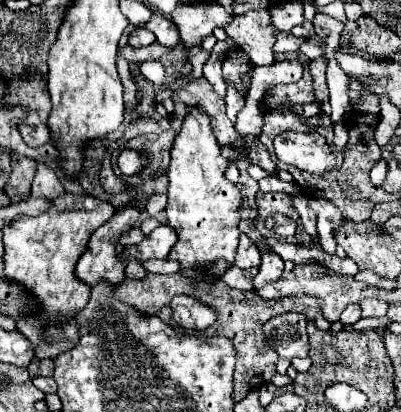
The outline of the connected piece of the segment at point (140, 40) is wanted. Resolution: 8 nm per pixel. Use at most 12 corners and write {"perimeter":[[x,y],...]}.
{"perimeter":[[135,29],[129,35],[131,47],[147,47],[155,35],[147,29]]}

